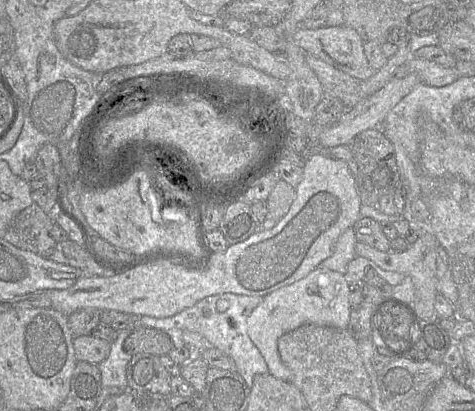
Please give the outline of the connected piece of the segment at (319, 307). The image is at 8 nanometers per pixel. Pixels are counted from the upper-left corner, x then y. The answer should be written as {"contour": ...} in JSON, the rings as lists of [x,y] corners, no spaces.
{"contour":[[[317,267],[304,278],[264,296],[248,315],[247,333],[265,359],[269,373],[283,381],[290,381],[291,371],[280,358],[278,339],[304,324],[347,329],[351,310],[349,282],[345,275]]]}

